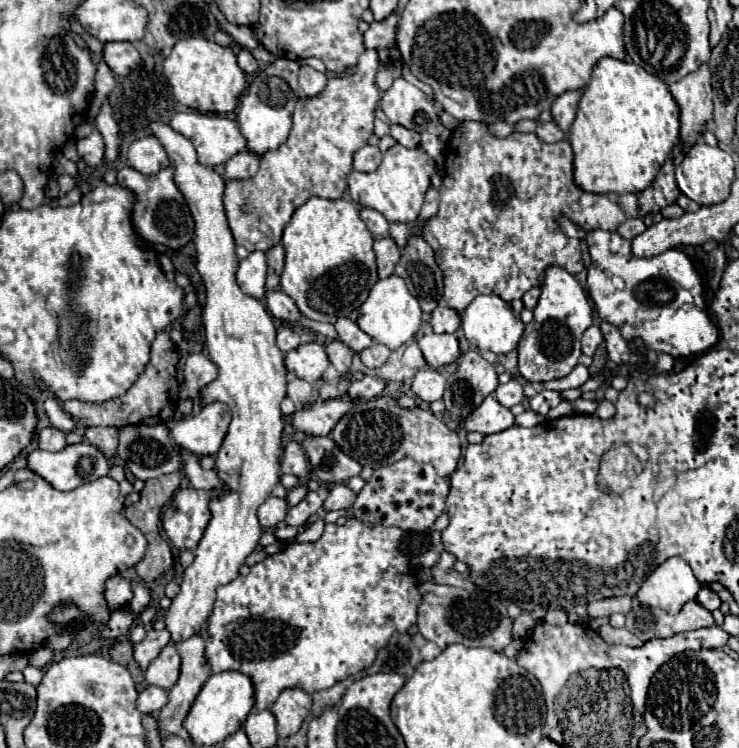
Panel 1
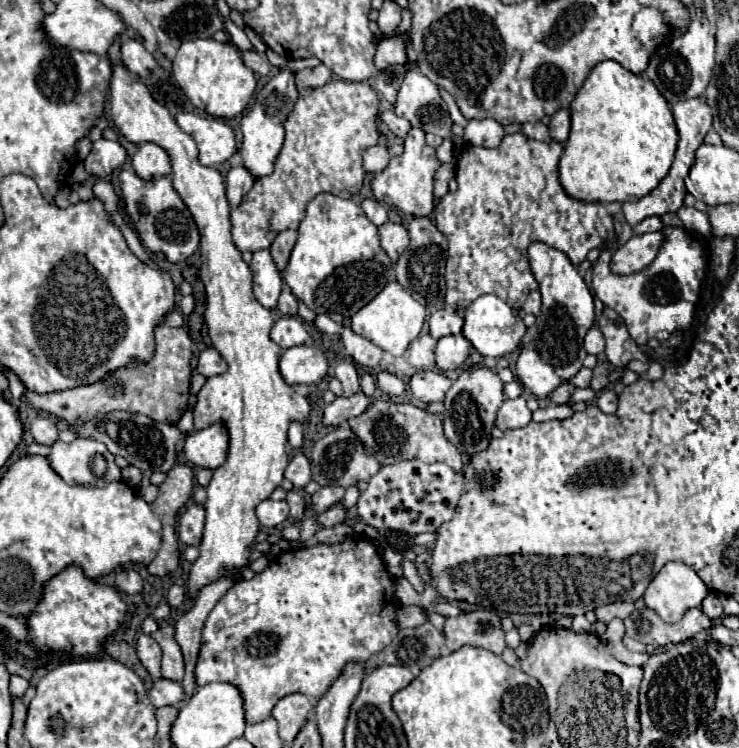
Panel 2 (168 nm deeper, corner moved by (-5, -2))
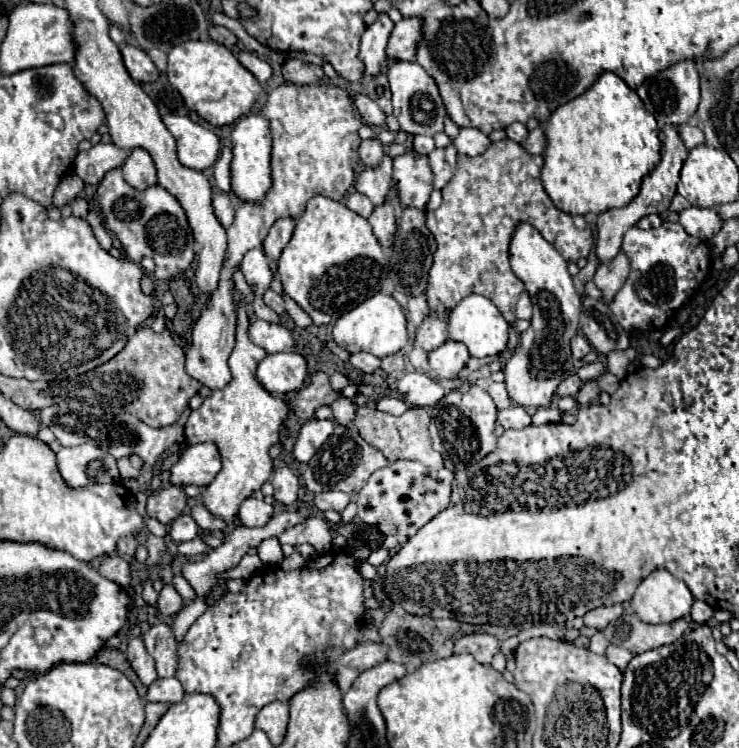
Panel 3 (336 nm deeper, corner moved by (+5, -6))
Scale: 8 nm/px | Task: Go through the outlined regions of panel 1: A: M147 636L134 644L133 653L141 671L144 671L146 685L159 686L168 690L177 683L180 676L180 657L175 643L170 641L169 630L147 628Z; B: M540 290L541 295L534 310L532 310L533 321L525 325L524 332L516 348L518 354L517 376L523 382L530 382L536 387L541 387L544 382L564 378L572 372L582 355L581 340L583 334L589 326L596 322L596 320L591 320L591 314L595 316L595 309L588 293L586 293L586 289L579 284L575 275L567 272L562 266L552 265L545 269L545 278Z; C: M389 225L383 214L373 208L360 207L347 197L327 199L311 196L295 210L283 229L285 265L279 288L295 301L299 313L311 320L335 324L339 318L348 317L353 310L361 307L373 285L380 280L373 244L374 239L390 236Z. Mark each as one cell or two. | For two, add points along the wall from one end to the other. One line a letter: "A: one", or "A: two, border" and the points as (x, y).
A: two, border (170, 641), (148, 664), (145, 671)
B: one
C: two, border (360, 207), (360, 219), (374, 238)

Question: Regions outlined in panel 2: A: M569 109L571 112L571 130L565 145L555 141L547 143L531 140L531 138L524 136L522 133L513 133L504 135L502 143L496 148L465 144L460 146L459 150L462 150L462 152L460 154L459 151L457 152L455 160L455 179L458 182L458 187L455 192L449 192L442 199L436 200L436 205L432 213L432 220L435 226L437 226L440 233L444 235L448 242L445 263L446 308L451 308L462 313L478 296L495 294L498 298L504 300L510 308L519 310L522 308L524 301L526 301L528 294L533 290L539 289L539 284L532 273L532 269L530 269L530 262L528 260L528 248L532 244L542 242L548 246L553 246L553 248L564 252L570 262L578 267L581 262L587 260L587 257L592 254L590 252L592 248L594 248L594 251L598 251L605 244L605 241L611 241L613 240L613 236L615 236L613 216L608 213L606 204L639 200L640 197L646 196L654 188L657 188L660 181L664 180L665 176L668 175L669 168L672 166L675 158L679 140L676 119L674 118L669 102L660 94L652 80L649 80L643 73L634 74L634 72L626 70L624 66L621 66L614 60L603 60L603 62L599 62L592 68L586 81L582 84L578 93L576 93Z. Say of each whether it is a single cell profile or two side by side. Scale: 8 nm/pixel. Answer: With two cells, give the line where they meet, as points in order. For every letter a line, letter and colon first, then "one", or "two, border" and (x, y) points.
A: two, border (564, 145), (558, 163), (559, 181), (563, 189), (577, 199), (599, 201), (605, 204)

